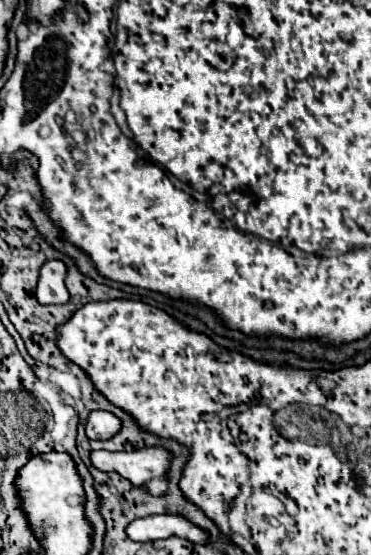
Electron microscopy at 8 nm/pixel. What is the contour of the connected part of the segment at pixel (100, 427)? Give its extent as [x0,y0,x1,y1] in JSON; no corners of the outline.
[87,411,121,439]

